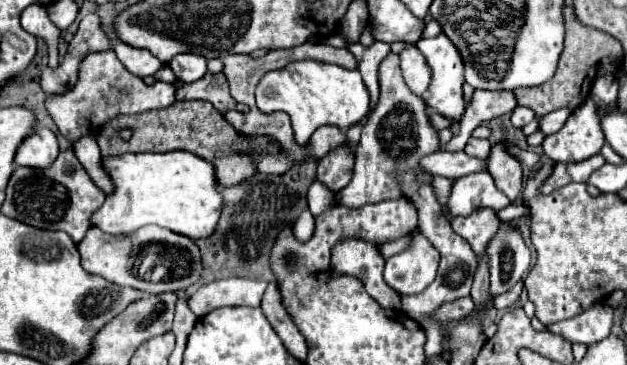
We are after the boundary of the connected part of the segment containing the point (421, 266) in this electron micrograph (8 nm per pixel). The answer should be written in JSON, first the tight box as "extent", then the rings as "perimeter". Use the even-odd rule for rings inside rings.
{"extent":[385,230,439,296],"perimeter":[[[415,230],[413,244],[409,250],[387,258],[385,282],[403,296],[423,292],[435,278],[439,268],[439,252],[429,240]]]}

